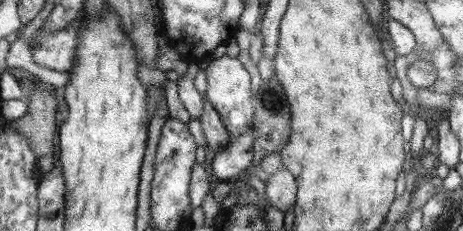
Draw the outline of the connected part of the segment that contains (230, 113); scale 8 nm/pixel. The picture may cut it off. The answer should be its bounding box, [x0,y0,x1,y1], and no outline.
[204,55,254,136]

